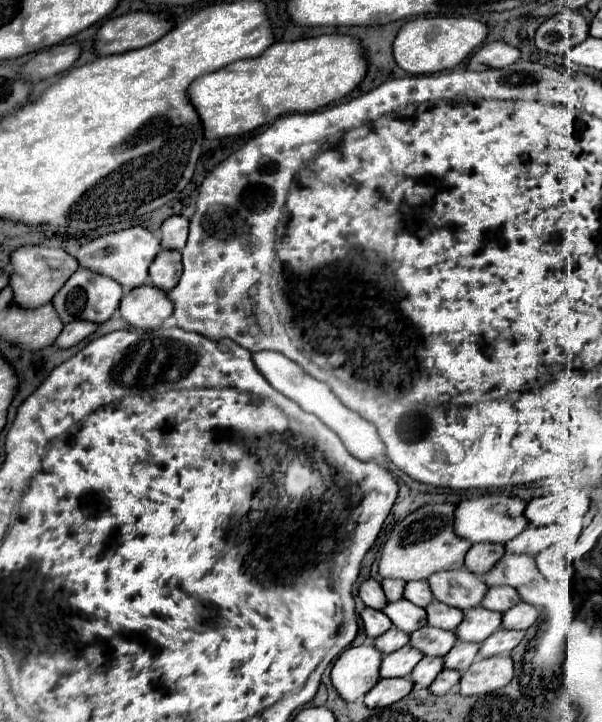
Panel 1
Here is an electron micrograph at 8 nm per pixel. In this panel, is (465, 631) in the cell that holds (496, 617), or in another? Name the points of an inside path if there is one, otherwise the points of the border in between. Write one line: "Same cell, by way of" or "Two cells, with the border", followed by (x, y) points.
Same cell, by way of (474, 630)

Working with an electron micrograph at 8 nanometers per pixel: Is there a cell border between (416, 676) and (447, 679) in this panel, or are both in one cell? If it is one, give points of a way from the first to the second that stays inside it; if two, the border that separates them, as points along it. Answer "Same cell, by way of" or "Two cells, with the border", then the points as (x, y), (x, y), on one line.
Two cells, with the border (429, 688), (430, 684), (432, 684), (432, 682), (434, 682), (434, 680), (436, 679), (436, 676), (440, 674), (440, 672), (444, 669)

